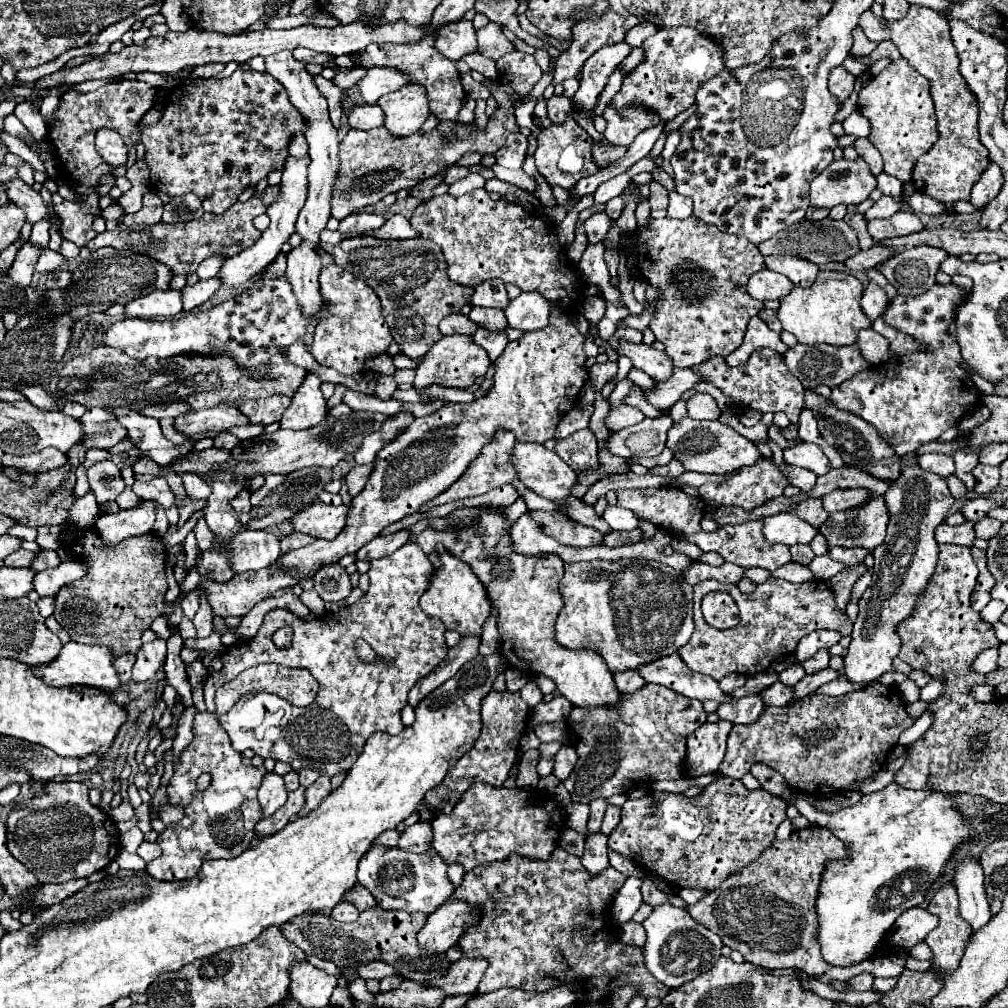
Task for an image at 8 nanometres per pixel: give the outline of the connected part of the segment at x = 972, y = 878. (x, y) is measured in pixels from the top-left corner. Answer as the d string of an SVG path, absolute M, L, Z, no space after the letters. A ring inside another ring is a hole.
M966 858L956 864L954 886L958 890L962 918L972 926L974 932L980 930L992 918L984 892L984 874L980 862L974 858Z

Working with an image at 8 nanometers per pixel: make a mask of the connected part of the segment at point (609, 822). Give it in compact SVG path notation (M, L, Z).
M608 806L602 822L602 834L610 836L610 832L620 824L620 808L618 806Z

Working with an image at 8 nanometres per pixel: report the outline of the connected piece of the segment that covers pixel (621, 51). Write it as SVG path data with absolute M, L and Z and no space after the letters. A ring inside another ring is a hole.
M618 42L618 44L602 46L602 50L598 50L588 58L588 62L582 66L580 90L574 96L578 112L592 114L596 98L604 90L608 76L620 66L620 62L630 52L632 52L632 46L628 46L626 42Z

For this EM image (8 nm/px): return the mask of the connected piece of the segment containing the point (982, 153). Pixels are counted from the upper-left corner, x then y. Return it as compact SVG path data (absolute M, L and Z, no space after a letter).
M912 4L908 14L894 22L876 18L870 10L866 10L866 14L862 14L860 18L860 28L872 42L892 40L898 46L900 54L910 62L910 66L930 82L940 138L924 156L918 158L912 170L912 184L916 192L928 194L938 202L944 202L950 208L950 214L954 214L952 204L956 200L970 198L972 186L988 168L990 160L986 148L978 138L978 102L970 92L966 80L958 72L960 60L950 40L950 28L946 26L946 18L942 18L940 12Z

